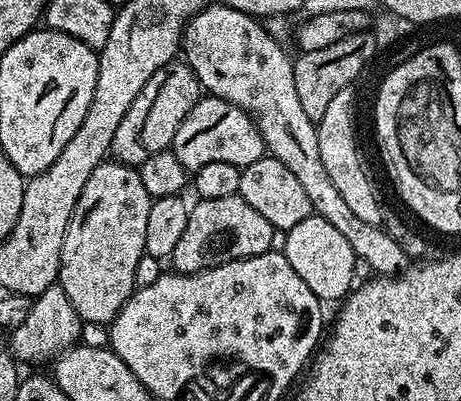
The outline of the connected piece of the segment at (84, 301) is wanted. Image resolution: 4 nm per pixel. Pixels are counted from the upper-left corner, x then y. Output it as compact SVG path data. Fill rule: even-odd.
M103 162L96 166L96 170L92 170L92 178L88 178L80 194L80 202L76 202L76 210L64 234L64 246L60 250L60 270L56 281L57 287L62 288L64 294L68 294L68 302L72 302L79 320L109 325L110 321L116 318L116 314L120 314L124 302L128 302L128 298L134 295L138 263L146 256L144 233L148 226L151 199L148 190L144 190L144 182L140 182L137 167Z

